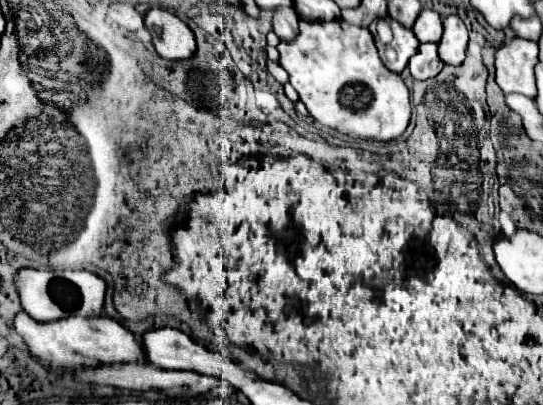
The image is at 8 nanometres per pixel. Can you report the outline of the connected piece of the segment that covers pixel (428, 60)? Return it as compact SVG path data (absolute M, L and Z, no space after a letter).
M420 44L416 56L410 60L408 70L414 80L428 80L434 78L442 70L442 62L436 52L436 44Z

